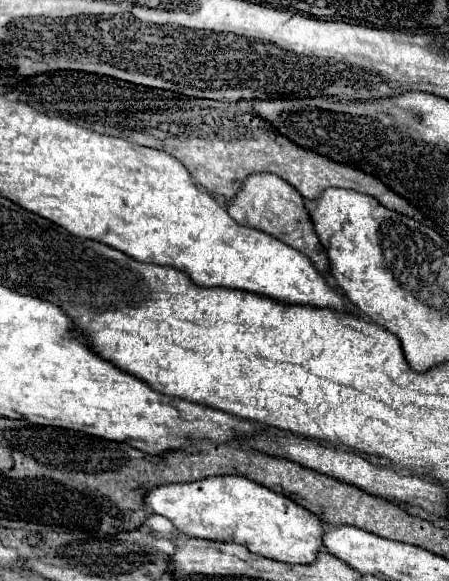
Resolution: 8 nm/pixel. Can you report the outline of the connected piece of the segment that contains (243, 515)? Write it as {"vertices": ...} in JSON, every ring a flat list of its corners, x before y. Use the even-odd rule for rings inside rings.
{"vertices":[[238,475,160,485,160,489,152,489,146,495,144,503,154,513,168,517,186,537,246,545,252,553,282,563,310,565,324,547,324,523,314,513,302,509,288,497]]}

